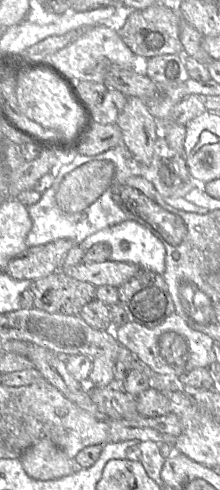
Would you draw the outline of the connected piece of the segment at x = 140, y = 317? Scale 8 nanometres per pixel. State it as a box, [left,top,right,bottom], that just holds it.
[117,270,175,328]

